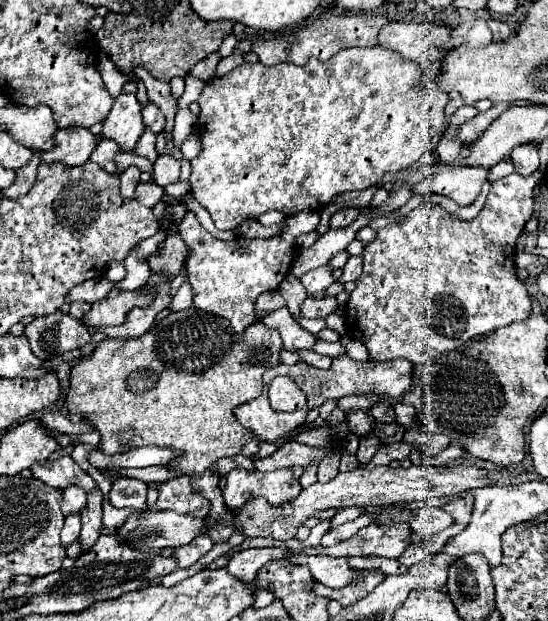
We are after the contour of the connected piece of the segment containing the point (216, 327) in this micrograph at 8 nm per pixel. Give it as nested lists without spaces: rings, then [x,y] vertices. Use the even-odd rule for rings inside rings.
[[[189,307],[171,313],[141,337],[105,339],[95,347],[91,357],[79,359],[71,369],[71,389],[65,399],[67,411],[83,415],[101,433],[101,451],[107,455],[123,453],[133,445],[177,449],[183,451],[183,455],[171,461],[169,471],[181,471],[183,475],[203,475],[203,471],[221,457],[233,457],[239,453],[251,457],[259,451],[261,439],[239,425],[233,409],[261,395],[263,373],[281,363],[281,351],[283,343],[277,329],[267,329],[261,321],[255,321],[245,333],[239,335],[231,331],[227,319]]]

